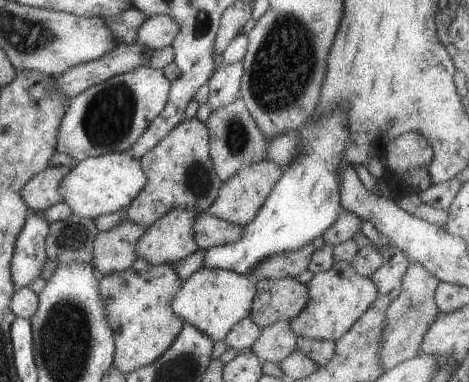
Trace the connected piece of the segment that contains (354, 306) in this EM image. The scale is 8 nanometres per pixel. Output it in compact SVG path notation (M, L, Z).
M334 261L331 268L314 274L307 286L307 304L289 324L297 337L313 340L339 340L373 304L378 293L370 277L360 275L351 263L345 261Z

